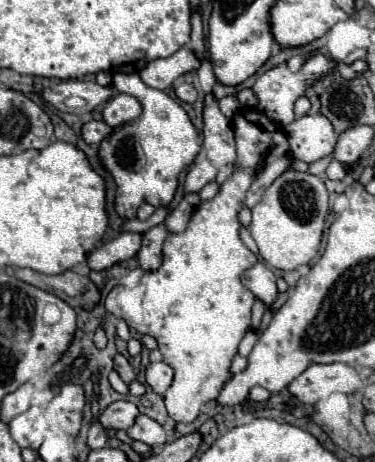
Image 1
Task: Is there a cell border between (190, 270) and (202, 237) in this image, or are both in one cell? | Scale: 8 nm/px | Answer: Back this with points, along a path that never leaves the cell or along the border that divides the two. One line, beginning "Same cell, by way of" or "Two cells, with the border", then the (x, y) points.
Same cell, by way of (196, 255)

